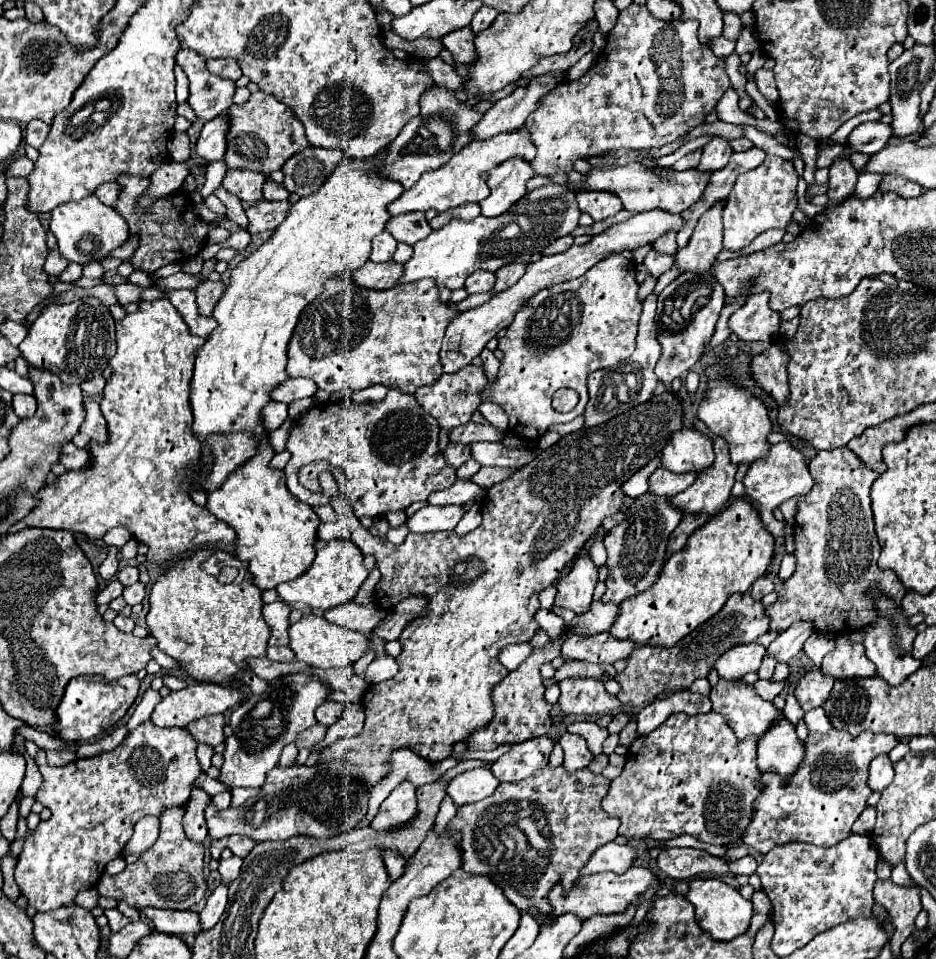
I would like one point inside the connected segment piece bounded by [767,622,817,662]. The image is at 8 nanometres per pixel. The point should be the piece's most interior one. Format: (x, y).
(790, 643)

